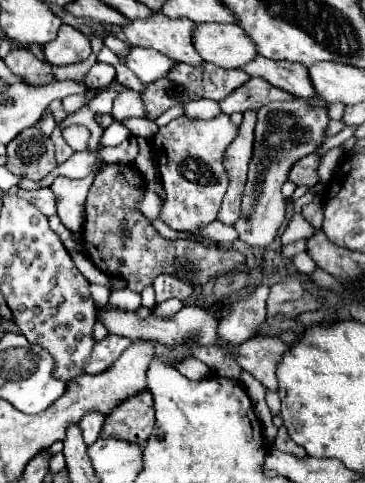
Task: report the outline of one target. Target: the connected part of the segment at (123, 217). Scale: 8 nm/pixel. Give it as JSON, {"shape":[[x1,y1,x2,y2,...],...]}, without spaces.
{"shape":[[102,164,96,174,84,210,86,220,82,226,82,254,94,262,98,270,108,276,120,276,128,282,130,290,140,292,154,282,154,276,162,272,190,278,196,286,206,284,220,274,234,274,238,266,244,266,244,256,236,250,206,248,190,240,166,240,162,238,150,220,138,212,138,202,144,198,146,182,138,168,132,164]]}

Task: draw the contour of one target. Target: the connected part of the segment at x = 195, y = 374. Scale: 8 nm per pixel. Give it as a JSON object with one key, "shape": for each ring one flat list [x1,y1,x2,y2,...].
{"shape":[[196,358,180,360,176,364,176,370,180,374,184,374,186,378,190,378,190,380,202,380,202,378,208,378,210,376,210,368,206,364,202,364,200,360,196,360]]}

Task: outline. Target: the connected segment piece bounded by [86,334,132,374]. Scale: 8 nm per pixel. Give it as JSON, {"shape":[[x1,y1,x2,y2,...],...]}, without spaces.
{"shape":[[108,334,102,342,96,342,92,356,90,356,90,364,86,364,86,372,88,374,106,372,106,368,110,368,130,344,132,344,132,340,128,340,124,336]]}

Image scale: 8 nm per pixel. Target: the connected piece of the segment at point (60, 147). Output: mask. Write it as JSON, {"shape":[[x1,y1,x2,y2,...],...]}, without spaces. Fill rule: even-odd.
{"shape":[[60,126,52,132,52,140,54,140,54,144,56,144,56,160,58,160,58,164,62,164,62,162,66,162,74,152,72,152,72,148,64,142,64,138,60,136]]}

